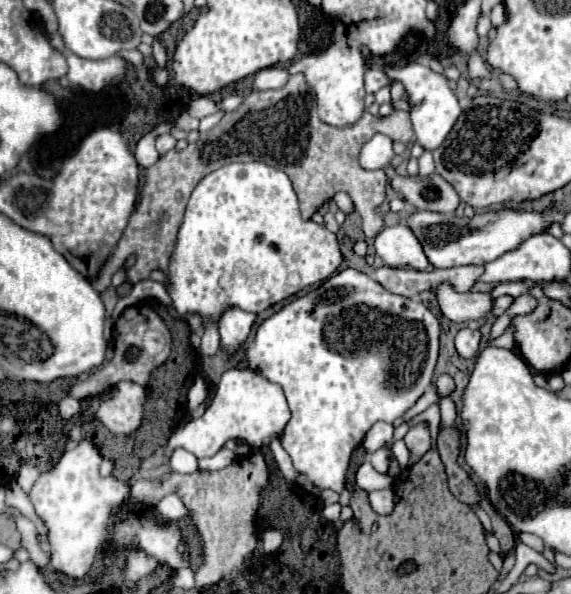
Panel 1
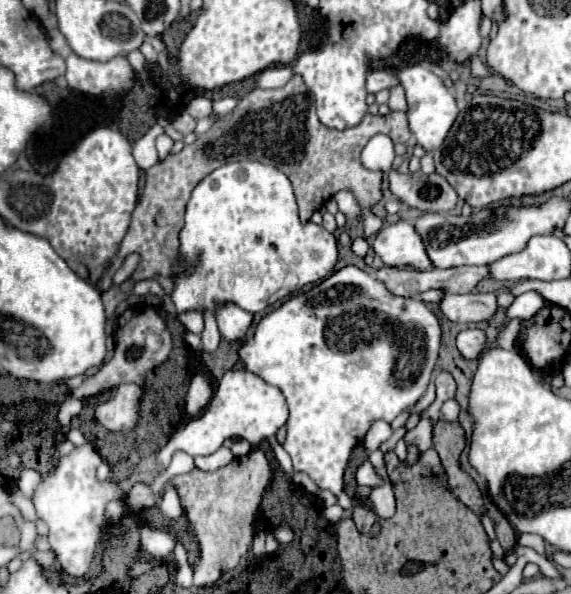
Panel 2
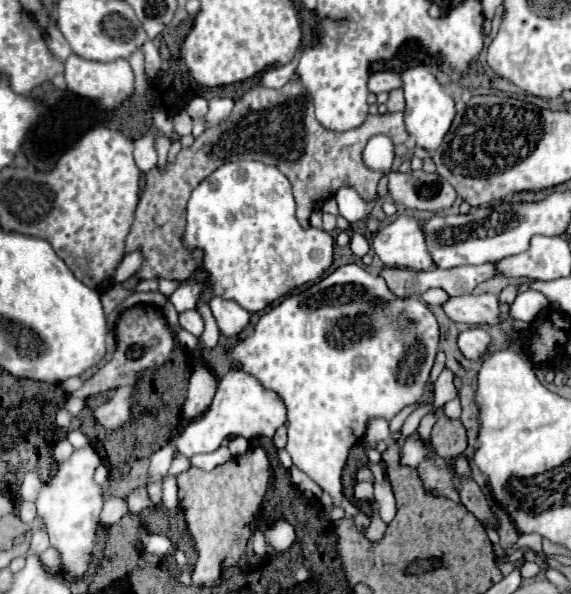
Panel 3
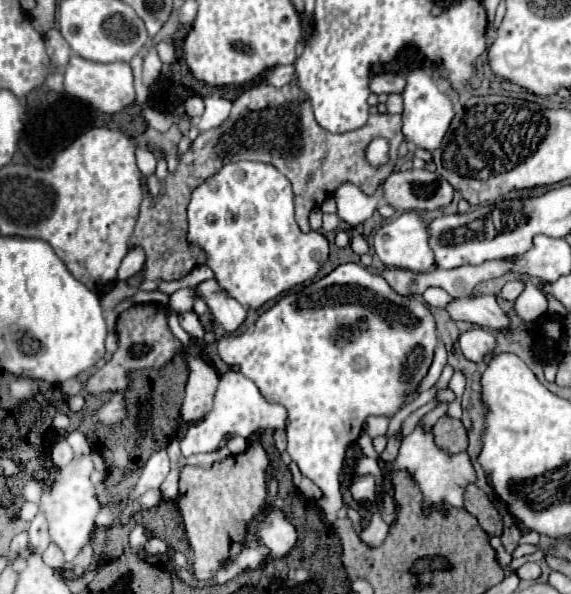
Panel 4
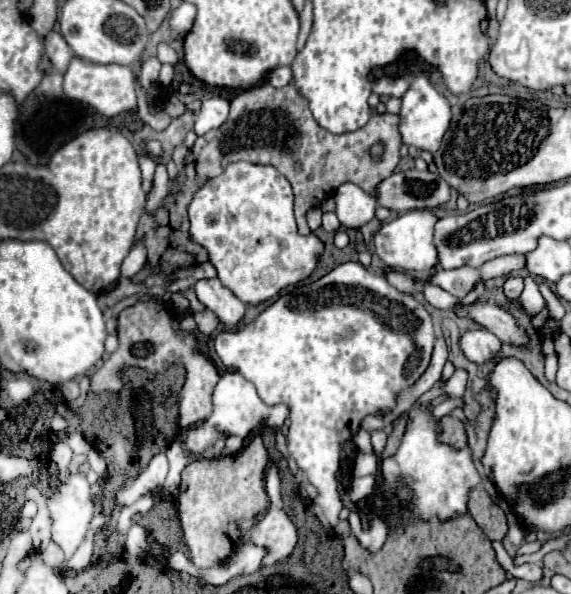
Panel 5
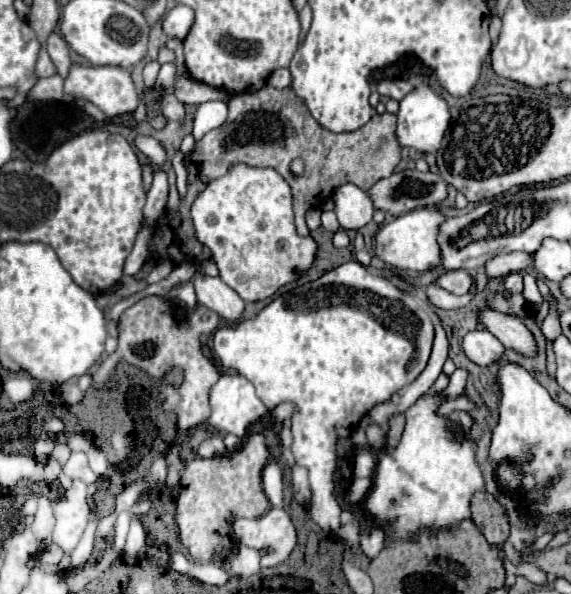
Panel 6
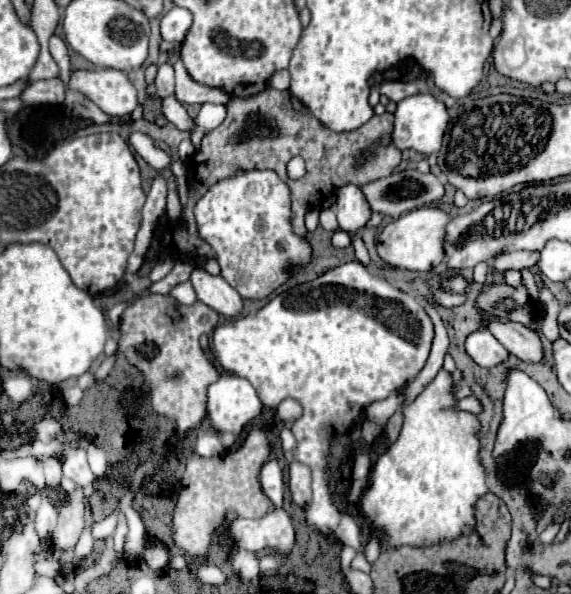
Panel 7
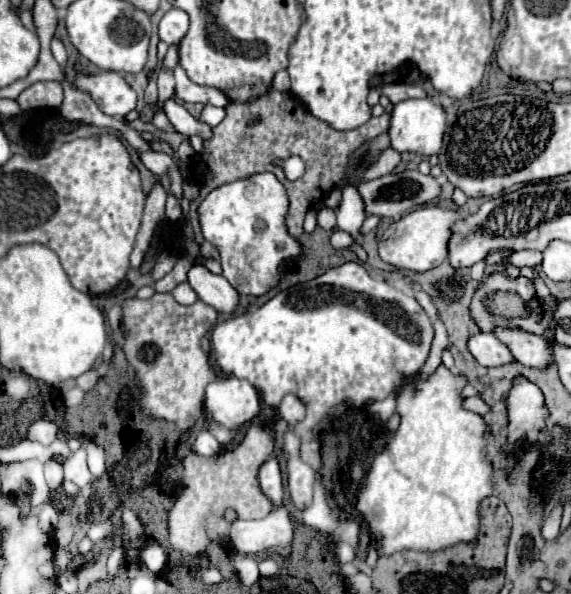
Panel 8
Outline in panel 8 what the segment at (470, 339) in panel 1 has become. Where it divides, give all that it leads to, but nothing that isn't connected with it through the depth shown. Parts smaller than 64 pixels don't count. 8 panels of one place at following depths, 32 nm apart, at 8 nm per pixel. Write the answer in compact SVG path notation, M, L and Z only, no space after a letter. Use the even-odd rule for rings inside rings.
M476 334L470 338L468 348L472 356L482 364L482 366L504 366L514 362L512 352L504 342L500 342L494 334Z

